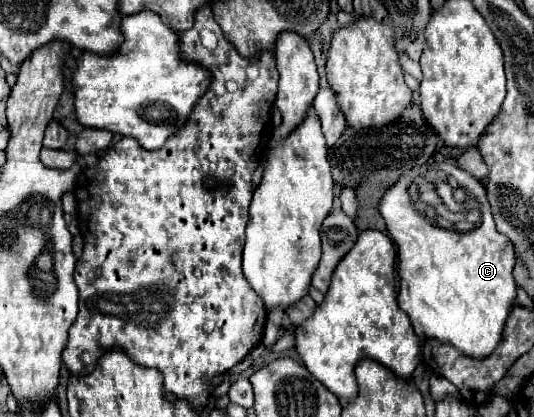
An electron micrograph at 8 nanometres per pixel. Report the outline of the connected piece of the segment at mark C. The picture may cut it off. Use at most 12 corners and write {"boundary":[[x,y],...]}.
{"boundary":[[405,170],[379,210],[415,334],[491,356],[517,302],[483,182]]}

